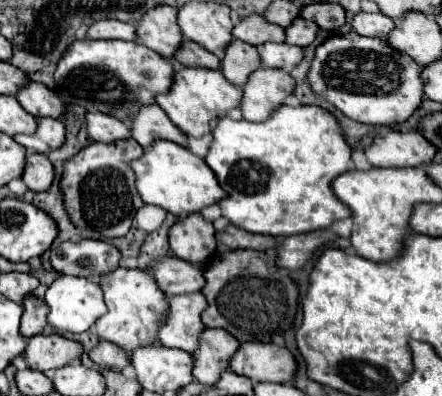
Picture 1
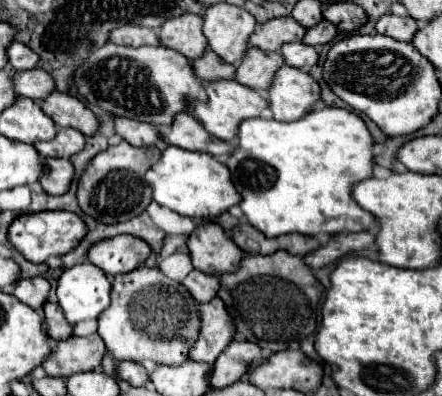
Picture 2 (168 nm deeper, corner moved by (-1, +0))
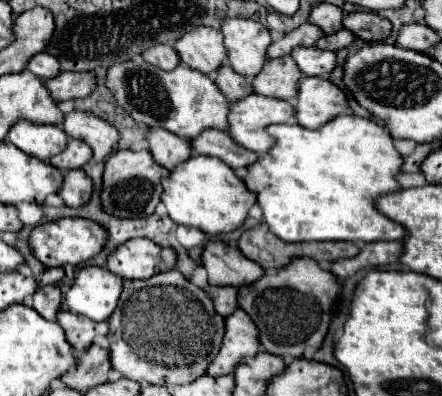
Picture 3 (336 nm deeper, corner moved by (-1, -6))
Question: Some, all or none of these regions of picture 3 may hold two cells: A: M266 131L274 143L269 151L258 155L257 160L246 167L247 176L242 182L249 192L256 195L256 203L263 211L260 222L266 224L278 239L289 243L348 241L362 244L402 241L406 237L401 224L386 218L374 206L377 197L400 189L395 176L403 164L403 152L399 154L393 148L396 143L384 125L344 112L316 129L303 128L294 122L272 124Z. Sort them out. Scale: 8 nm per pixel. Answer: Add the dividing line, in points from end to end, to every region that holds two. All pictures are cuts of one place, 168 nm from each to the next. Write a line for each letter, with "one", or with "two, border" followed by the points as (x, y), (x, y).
A: one

